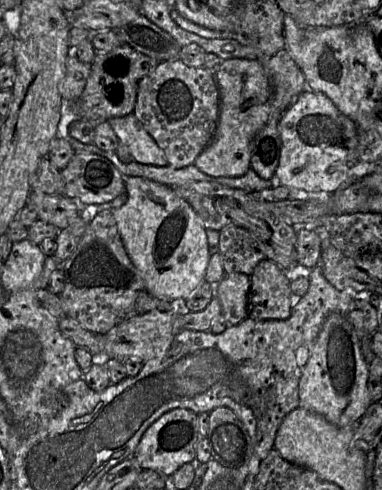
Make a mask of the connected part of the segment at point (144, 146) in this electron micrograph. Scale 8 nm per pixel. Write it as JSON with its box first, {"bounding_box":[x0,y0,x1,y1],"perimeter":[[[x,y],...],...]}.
{"bounding_box":[108,113,168,167],"perimeter":[[[133,113],[111,118],[108,123],[136,162],[157,167],[168,165],[163,151]]]}

